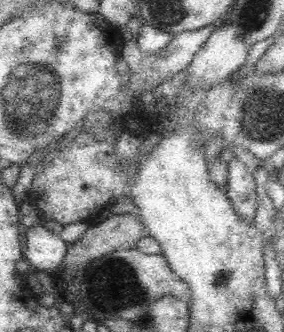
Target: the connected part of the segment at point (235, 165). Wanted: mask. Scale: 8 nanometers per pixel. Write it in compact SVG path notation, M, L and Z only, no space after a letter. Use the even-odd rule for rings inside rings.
M239 159L229 163L229 189L225 193L233 205L233 211L239 215L239 221L253 227L253 219L257 215L257 181Z

